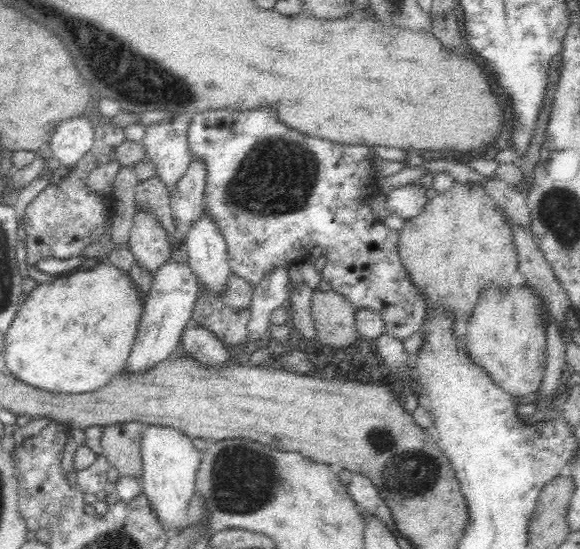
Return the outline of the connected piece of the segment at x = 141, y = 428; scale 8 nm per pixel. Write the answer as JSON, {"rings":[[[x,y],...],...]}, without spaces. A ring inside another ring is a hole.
{"rings":[[[127,422],[123,424],[113,424],[106,426],[101,436],[101,447],[104,456],[112,467],[115,467],[120,476],[131,476],[137,478],[140,481],[140,486],[143,491],[143,479],[142,479],[142,457],[141,457],[141,435],[148,429],[146,424],[138,422]]]}

